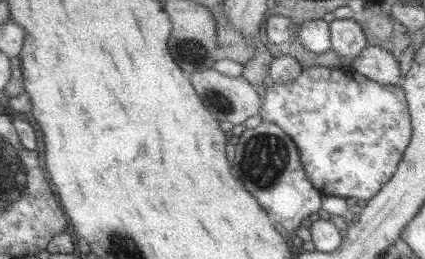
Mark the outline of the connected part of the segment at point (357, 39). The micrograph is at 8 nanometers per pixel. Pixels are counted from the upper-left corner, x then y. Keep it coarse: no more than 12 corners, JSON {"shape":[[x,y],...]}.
{"shape":[[352,18],[330,23],[331,49],[352,68],[368,47],[366,34]]}

